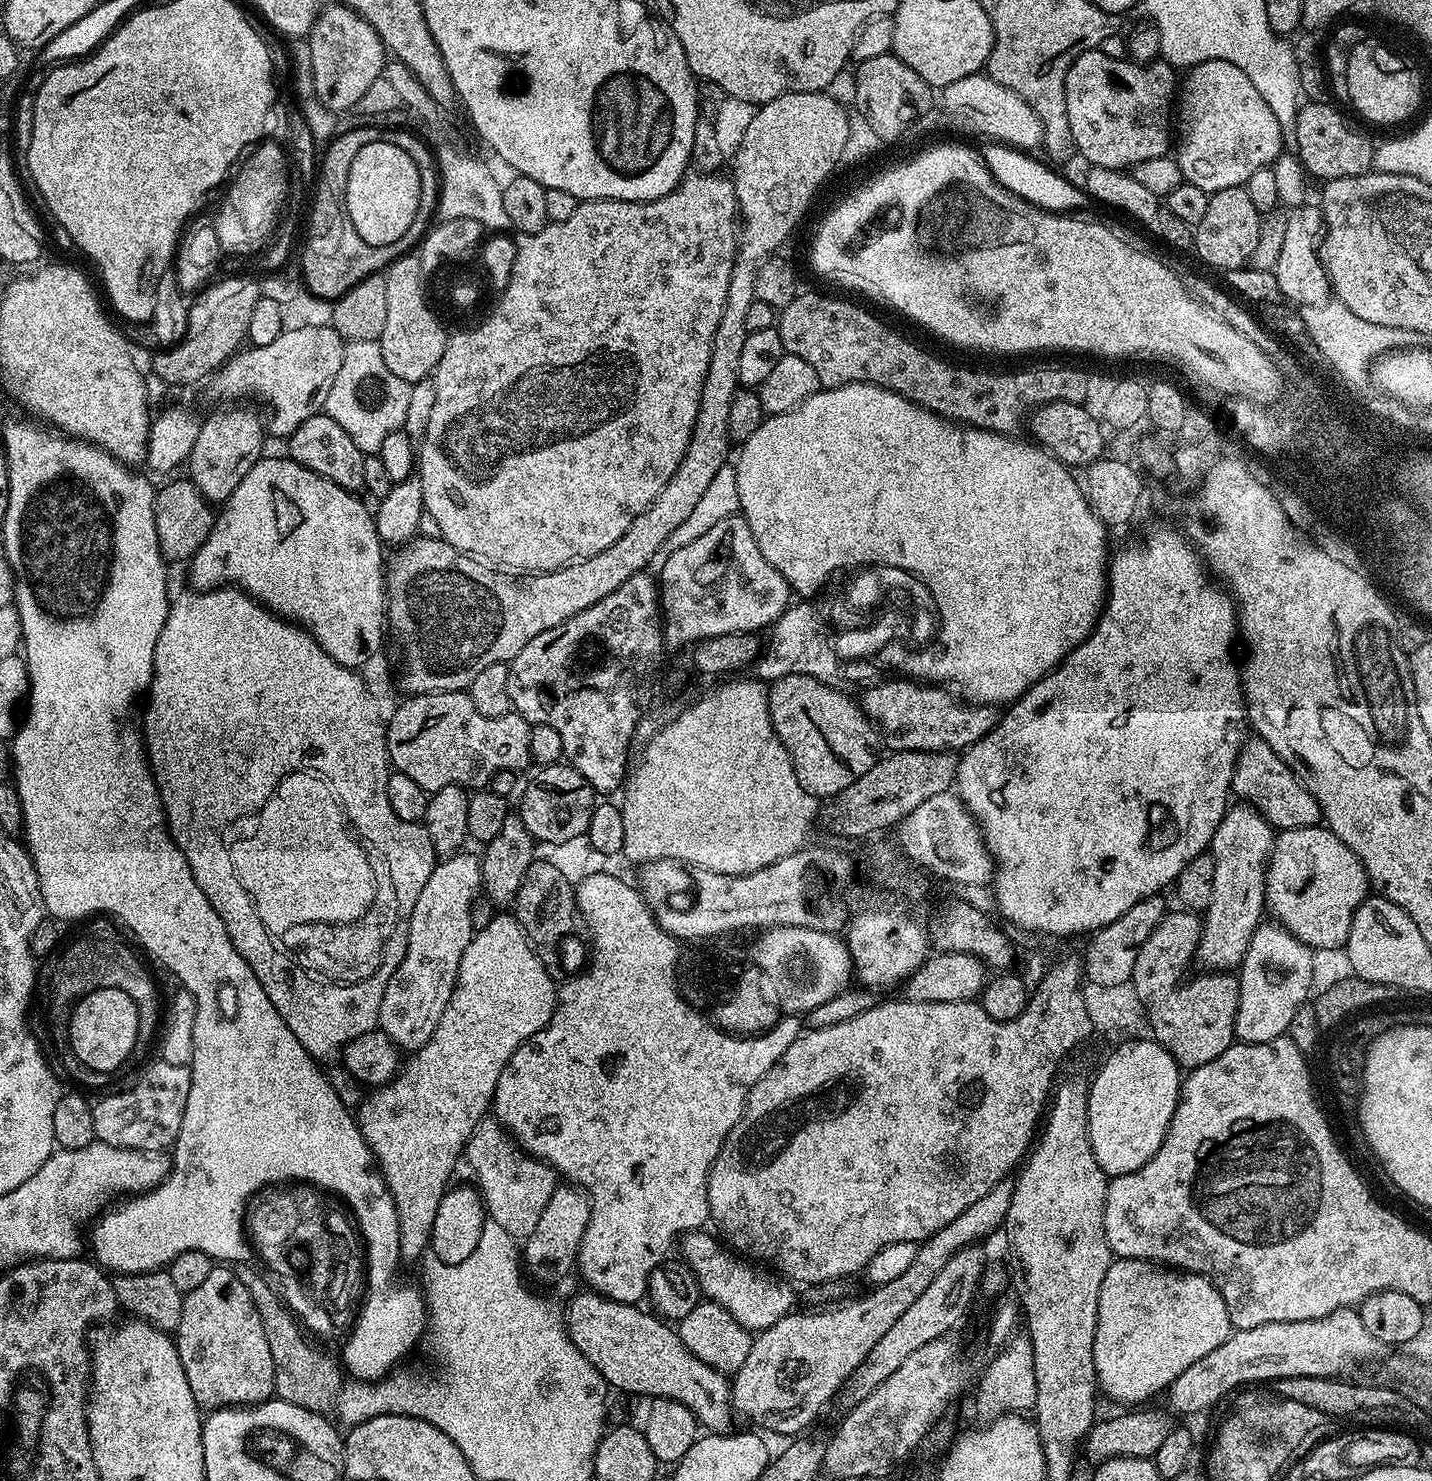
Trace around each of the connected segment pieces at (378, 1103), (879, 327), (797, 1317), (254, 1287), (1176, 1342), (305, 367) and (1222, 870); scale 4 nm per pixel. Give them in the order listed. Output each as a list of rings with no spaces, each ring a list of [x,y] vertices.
[[[493,915],[488,926],[472,933],[470,946],[466,946],[462,954],[462,966],[458,966],[452,997],[430,1042],[403,1061],[400,1071],[389,1084],[381,1084],[363,1097],[358,1109],[358,1123],[396,1203],[400,1251],[405,1261],[419,1261],[425,1255],[432,1238],[434,1214],[438,1214],[438,1202],[442,1202],[450,1187],[448,1179],[456,1163],[461,1163],[468,1140],[476,1133],[481,1120],[489,1115],[492,1095],[506,1062],[510,1062],[520,1044],[550,1022],[558,991],[557,981],[552,980],[555,980],[553,973],[546,970],[540,953],[515,915]]]
[[[801,291],[794,298],[794,302],[790,302],[790,306],[786,306],[779,313],[778,327],[780,329],[780,337],[782,338],[782,346],[785,353],[790,356],[797,356],[806,362],[810,362],[810,366],[814,366],[814,374],[818,374],[818,382],[821,389],[837,388],[843,384],[877,384],[883,388],[888,388],[892,392],[902,394],[910,402],[914,402],[918,406],[922,406],[926,410],[930,410],[934,414],[944,417],[946,420],[954,420],[958,424],[971,426],[973,428],[981,428],[982,430],[990,430],[991,432],[1001,432],[1003,436],[1015,437],[1020,427],[1025,427],[1026,417],[1033,410],[1040,408],[1044,404],[1050,402],[1070,402],[1071,404],[1084,404],[1090,396],[1090,380],[1084,377],[1076,368],[1028,368],[1025,372],[975,372],[972,368],[959,368],[956,364],[951,364],[948,360],[939,360],[932,352],[927,352],[924,348],[919,348],[912,340],[907,340],[900,332],[895,332],[888,324],[883,324],[878,317],[872,312],[867,312],[864,308],[859,308],[856,304],[851,304],[848,300],[839,300],[836,296],[823,296],[820,292],[804,292]]]
[[[1011,1179],[1000,1180],[994,1190],[966,1206],[954,1222],[917,1247],[920,1249],[913,1254],[912,1261],[893,1280],[886,1281],[869,1296],[860,1296],[857,1300],[841,1299],[835,1306],[821,1307],[824,1308],[821,1312],[793,1310],[774,1322],[774,1326],[755,1333],[746,1362],[730,1380],[735,1415],[787,1438],[803,1433],[807,1429],[804,1427],[815,1422],[816,1415],[831,1398],[833,1401],[850,1374],[863,1364],[878,1338],[882,1338],[882,1334],[886,1334],[886,1330],[890,1330],[900,1315],[921,1296],[922,1290],[930,1286],[942,1266],[946,1266],[958,1250],[979,1245],[983,1236],[1003,1225],[1010,1210],[1012,1185]]]
[[[255,1267],[239,1269],[236,1277],[238,1282],[242,1282],[242,1286],[246,1286],[246,1290],[250,1290],[250,1298],[254,1298],[258,1318],[262,1318],[262,1330],[266,1330],[270,1358],[274,1358],[275,1395],[279,1399],[290,1402],[294,1406],[302,1406],[311,1412],[331,1413],[342,1387],[341,1365],[335,1359],[332,1361],[330,1357],[315,1352],[308,1345],[307,1338],[300,1333],[301,1325],[297,1317],[290,1311],[281,1293],[275,1288],[266,1286],[266,1282]]]
[[[1113,1259],[1112,1265],[1106,1270],[1106,1278],[1102,1278],[1102,1290],[1098,1298],[1098,1322],[1094,1334],[1094,1370],[1099,1391],[1103,1395],[1105,1392],[1110,1399],[1124,1404],[1120,1406],[1143,1405],[1140,1404],[1143,1400],[1148,1400],[1151,1396],[1158,1395],[1159,1392],[1161,1395],[1174,1382],[1174,1378],[1178,1378],[1178,1374],[1182,1374],[1182,1370],[1194,1366],[1194,1362],[1198,1362],[1198,1358],[1206,1358],[1206,1354],[1210,1354],[1210,1350],[1218,1350],[1218,1346],[1222,1346],[1222,1342],[1226,1342],[1226,1338],[1232,1335],[1233,1331],[1228,1307],[1222,1294],[1218,1294],[1218,1290],[1205,1276],[1183,1270],[1173,1270],[1168,1266],[1157,1266],[1146,1260]]]
[[[326,325],[303,327],[302,330],[286,329],[267,346],[248,346],[237,351],[236,355],[211,377],[212,396],[216,400],[232,400],[235,396],[261,396],[268,403],[267,431],[271,435],[273,432],[276,436],[287,438],[294,430],[298,430],[298,426],[302,426],[302,422],[306,422],[306,418],[317,415],[323,409],[326,394],[330,394],[330,386],[334,386],[334,377],[342,367],[345,343],[332,327]]]
[[[1245,804],[1229,807],[1214,832],[1208,851],[1214,862],[1213,893],[1210,906],[1202,916],[1200,941],[1194,957],[1195,963],[1200,963],[1209,973],[1231,973],[1239,969],[1244,960],[1250,938],[1254,938],[1254,930],[1266,910],[1265,874],[1275,837],[1275,829],[1265,822],[1264,816]]]

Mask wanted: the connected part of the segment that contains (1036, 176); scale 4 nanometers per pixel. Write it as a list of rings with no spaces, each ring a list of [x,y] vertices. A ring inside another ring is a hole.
[[[988,142],[985,145],[980,150],[981,159],[993,178],[1029,204],[1041,208],[1049,214],[1070,214],[1081,211],[1080,208],[1084,207],[1086,202],[1088,203],[1087,193],[1078,184],[1076,186],[1054,169],[1030,158],[1029,153],[999,142]]]

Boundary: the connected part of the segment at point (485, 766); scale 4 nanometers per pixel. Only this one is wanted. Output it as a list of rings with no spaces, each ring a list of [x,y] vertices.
[[[467,691],[459,692],[427,692],[421,696],[409,695],[408,701],[386,720],[388,733],[388,759],[395,771],[406,774],[406,778],[414,778],[418,786],[426,793],[433,794],[456,784],[465,790],[484,790],[499,771],[519,773],[520,768],[530,764],[530,730],[532,725],[524,716],[515,710],[498,718],[486,718],[486,714],[478,714],[478,706],[468,696]]]

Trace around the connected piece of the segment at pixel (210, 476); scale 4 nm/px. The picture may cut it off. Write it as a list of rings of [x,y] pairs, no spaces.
[[[232,408],[216,412],[200,425],[191,454],[188,455],[186,469],[188,478],[204,499],[212,504],[223,504],[237,488],[238,483],[259,461],[264,452],[266,430],[263,421],[246,408]]]

